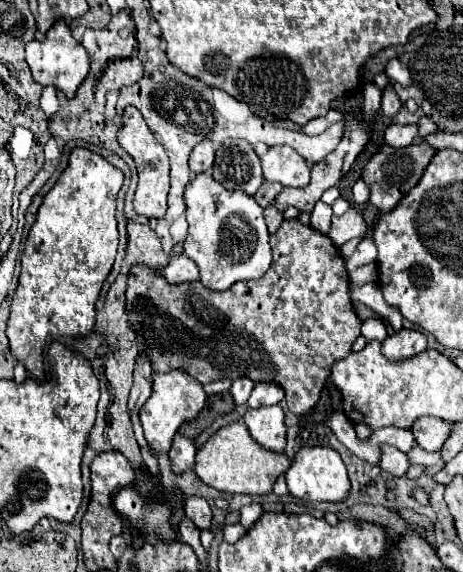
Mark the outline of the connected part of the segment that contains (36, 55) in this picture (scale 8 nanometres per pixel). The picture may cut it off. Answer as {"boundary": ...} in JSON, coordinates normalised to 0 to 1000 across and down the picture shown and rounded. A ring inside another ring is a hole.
{"boundary":[[[123,35],[114,49],[97,59],[93,70],[67,70],[54,80],[54,105],[71,126],[71,140],[89,150],[119,150],[127,154],[145,171],[158,171],[184,133],[192,129],[192,98],[184,84],[153,63],[149,45],[136,35]]]}

